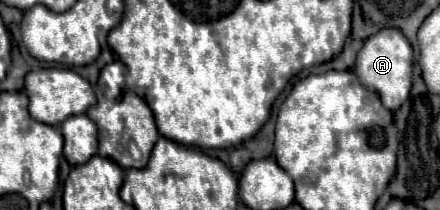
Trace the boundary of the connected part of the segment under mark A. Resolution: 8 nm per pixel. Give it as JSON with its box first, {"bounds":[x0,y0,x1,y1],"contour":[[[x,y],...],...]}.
{"bounds":[353,28,413,112],"contour":[[[383,28],[365,40],[363,48],[357,54],[357,64],[353,70],[359,76],[361,84],[371,92],[377,92],[383,106],[395,112],[409,98],[411,66],[413,66],[413,50],[409,40],[403,36],[399,28]]]}

